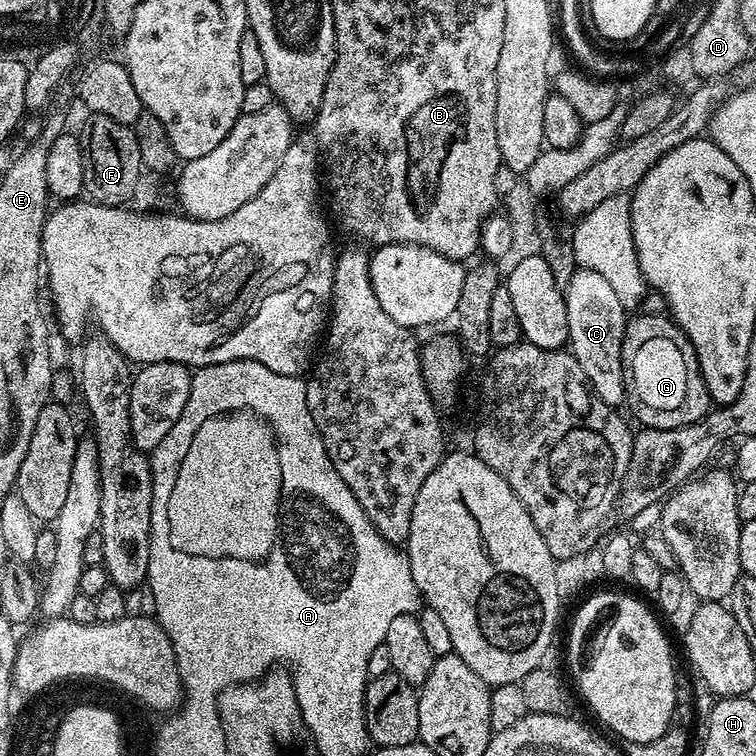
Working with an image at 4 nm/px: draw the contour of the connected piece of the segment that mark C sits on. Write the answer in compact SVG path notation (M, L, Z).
M577 267L569 284L562 289L566 302L568 319L568 344L573 358L582 366L593 392L602 402L613 406L625 403L624 363L622 362L622 342L626 310L614 294L610 282L594 270Z

